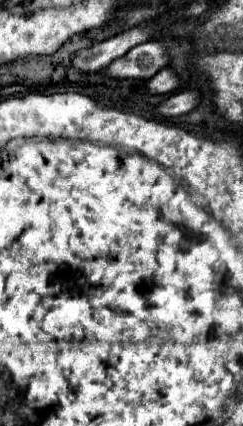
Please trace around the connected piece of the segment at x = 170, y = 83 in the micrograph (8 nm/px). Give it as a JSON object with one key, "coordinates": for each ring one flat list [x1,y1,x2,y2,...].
{"coordinates":[[164,68,162,72,158,72,154,78,150,78,146,82,148,90,152,94,168,94,168,92,176,92,180,86,180,78,172,68]]}

